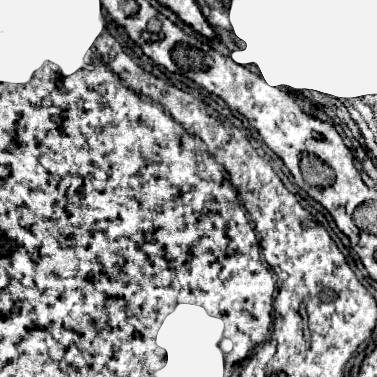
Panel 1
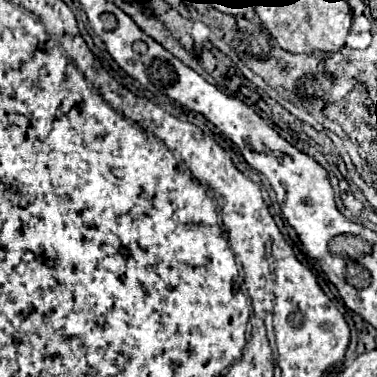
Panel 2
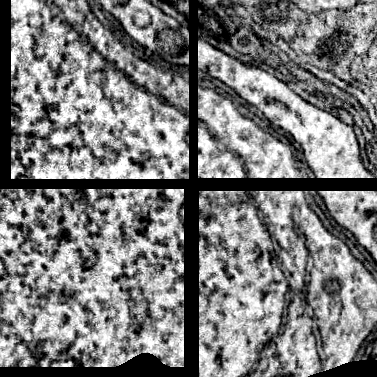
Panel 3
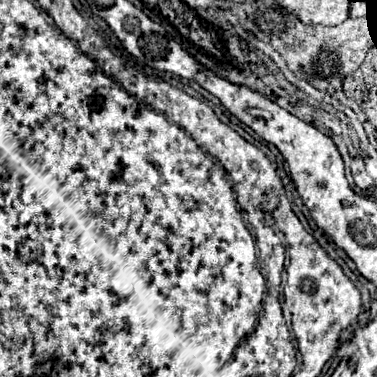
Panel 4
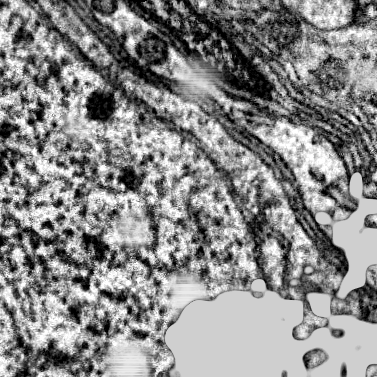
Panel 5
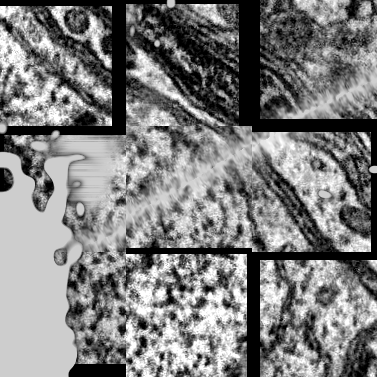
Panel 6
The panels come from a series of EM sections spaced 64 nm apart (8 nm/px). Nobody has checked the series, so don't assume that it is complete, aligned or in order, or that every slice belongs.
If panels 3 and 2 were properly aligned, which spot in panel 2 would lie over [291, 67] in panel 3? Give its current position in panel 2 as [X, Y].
[271, 108]

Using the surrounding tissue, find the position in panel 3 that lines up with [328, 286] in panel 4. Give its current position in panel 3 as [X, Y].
[349, 285]

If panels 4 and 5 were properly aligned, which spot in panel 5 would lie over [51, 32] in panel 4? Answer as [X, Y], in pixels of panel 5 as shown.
[56, 37]

